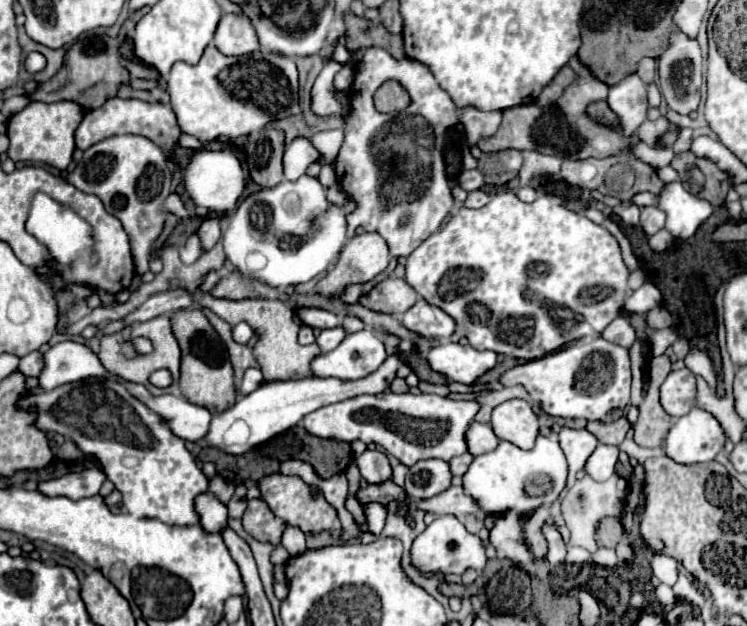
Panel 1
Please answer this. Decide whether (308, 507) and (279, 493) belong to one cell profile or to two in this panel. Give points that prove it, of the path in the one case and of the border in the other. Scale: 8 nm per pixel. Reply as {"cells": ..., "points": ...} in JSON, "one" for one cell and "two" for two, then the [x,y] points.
{"cells":"one","points":[[293,506]]}

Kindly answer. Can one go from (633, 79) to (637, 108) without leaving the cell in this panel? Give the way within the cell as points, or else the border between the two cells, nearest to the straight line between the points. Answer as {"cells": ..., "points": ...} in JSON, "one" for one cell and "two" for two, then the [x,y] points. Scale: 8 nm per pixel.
{"cells":"one","points":[[634,94]]}

